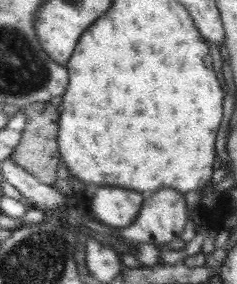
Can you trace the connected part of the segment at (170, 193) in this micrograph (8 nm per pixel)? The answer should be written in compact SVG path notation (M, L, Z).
M175 188L157 190L145 196L135 222L118 234L136 243L167 245L182 235L188 213L185 193Z

